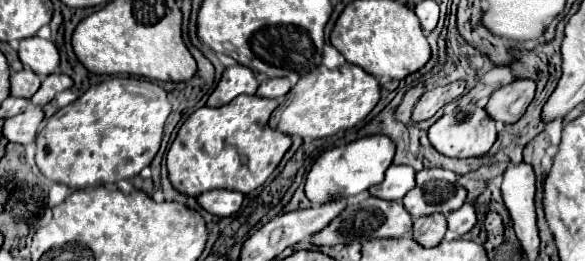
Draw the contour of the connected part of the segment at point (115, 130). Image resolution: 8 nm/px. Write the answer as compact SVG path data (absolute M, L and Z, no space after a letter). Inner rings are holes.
M113 77L105 83L89 87L75 103L61 107L37 135L37 155L35 163L41 173L51 179L69 185L71 189L83 189L97 183L117 183L121 179L133 179L143 167L151 165L159 151L163 125L171 113L171 103L167 91L149 79L133 77Z

